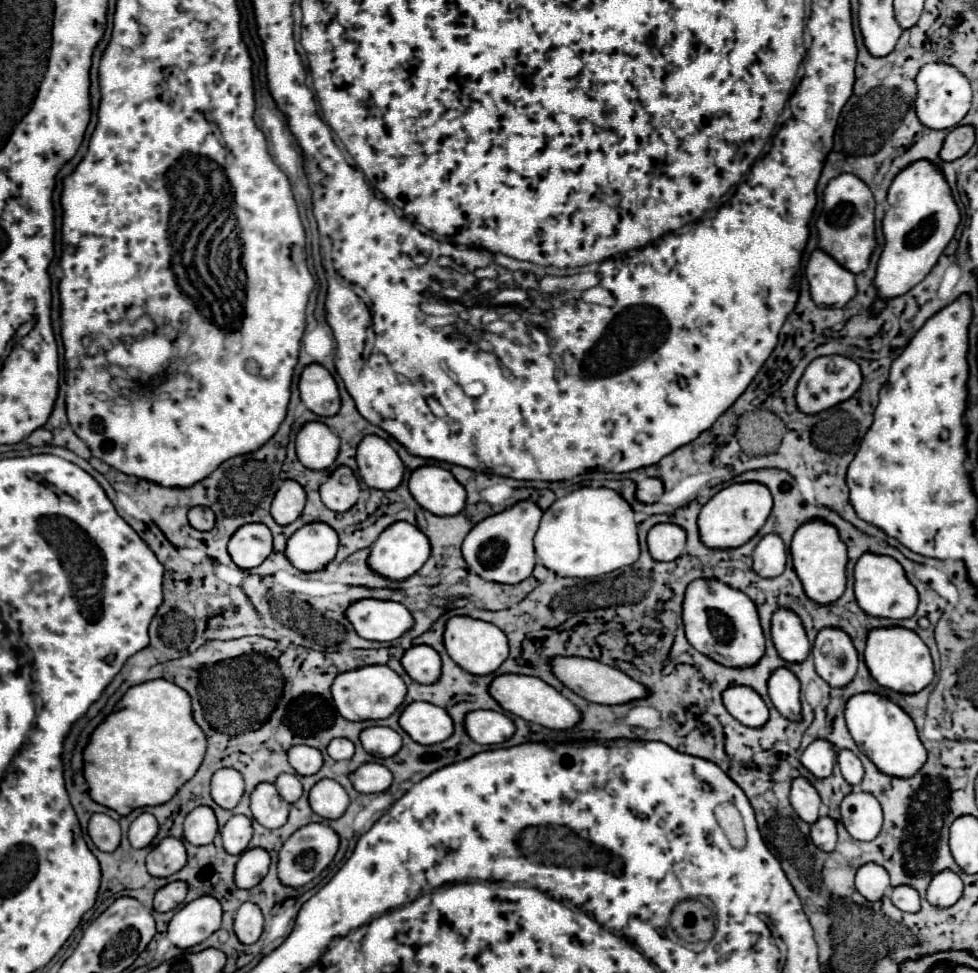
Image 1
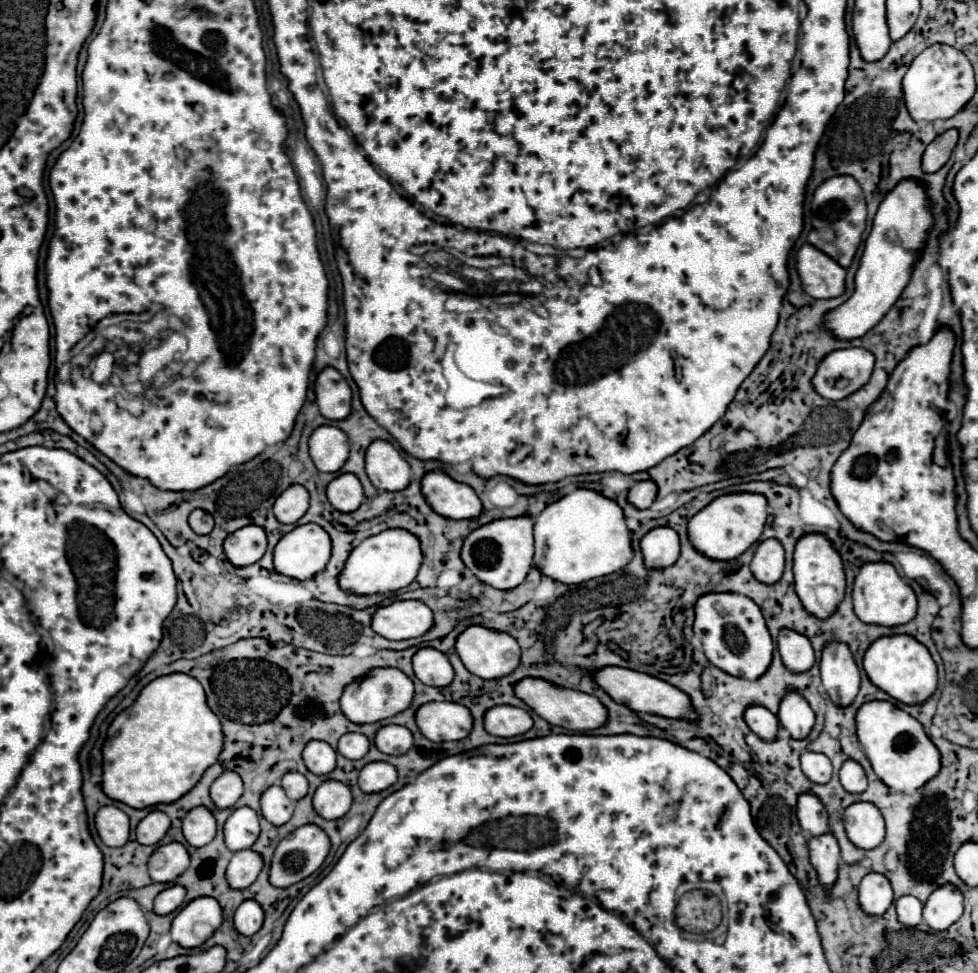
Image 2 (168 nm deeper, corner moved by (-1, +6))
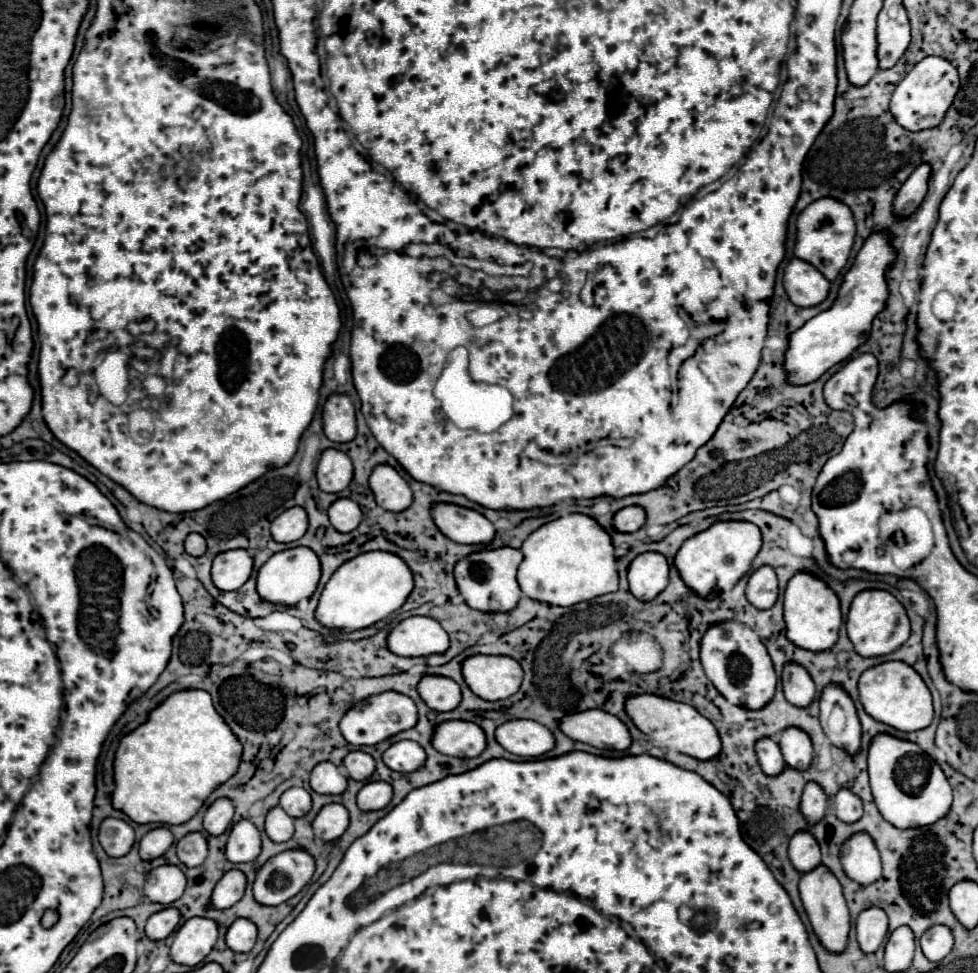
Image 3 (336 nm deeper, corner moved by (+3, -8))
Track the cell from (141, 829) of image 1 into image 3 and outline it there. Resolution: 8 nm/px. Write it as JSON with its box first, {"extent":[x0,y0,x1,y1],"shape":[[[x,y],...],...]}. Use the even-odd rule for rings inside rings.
{"extent":[138,828,172,860],"shape":[[[154,828],[150,832],[144,834],[144,838],[140,840],[140,846],[138,846],[138,852],[140,852],[140,858],[142,860],[152,860],[152,858],[158,858],[162,856],[170,844],[172,844],[172,832],[168,828]]]}

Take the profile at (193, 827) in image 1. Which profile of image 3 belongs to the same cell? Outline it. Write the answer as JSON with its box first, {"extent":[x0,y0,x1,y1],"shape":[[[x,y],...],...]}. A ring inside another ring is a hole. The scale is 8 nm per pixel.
{"extent":[176,832,208,866],"shape":[[[190,832],[176,844],[178,858],[186,866],[200,866],[208,856],[208,842],[202,832]]]}

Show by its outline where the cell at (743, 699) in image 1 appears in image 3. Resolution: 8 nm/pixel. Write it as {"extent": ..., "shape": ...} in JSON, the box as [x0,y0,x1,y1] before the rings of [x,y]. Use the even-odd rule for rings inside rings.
{"extent":[756,738,786,776],"shape":[[[760,738],[756,742],[756,756],[758,756],[758,762],[762,766],[762,770],[770,776],[774,774],[780,774],[786,766],[784,758],[782,758],[782,752],[780,752],[780,746],[776,740],[772,738]]]}

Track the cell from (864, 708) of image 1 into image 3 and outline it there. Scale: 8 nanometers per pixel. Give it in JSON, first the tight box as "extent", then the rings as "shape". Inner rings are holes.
{"extent":[868,732,952,828],"shape":[[[886,732],[876,734],[868,748],[868,774],[874,802],[880,814],[894,826],[918,828],[948,814],[952,804],[952,788],[940,766],[914,742],[906,742]]]}

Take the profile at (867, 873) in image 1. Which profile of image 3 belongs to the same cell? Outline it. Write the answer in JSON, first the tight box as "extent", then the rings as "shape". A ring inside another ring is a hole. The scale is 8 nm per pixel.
{"extent":[856,906,888,954],"shape":[[[870,906],[862,910],[856,918],[856,936],[858,944],[866,954],[872,954],[878,950],[878,946],[884,942],[888,934],[888,916],[882,908]]]}

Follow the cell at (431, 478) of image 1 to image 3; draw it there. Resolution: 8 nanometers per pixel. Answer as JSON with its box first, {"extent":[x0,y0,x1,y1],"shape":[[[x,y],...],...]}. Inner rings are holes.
{"extent":[432,504,496,544],"shape":[[[432,504],[434,524],[454,542],[486,544],[492,540],[496,528],[480,512],[456,504]]]}

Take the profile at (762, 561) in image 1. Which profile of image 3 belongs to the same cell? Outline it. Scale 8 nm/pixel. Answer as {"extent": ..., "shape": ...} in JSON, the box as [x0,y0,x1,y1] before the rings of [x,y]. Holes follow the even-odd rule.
{"extent":[746,566,778,610],"shape":[[[760,566],[758,570],[754,570],[754,574],[750,576],[748,586],[746,586],[746,596],[760,610],[770,608],[776,602],[778,578],[776,578],[776,572],[772,566]]]}

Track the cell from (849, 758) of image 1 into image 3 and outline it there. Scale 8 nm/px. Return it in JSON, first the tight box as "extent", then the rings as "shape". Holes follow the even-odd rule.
{"extent":[834,788,862,822],"shape":[[[848,788],[838,790],[834,796],[834,814],[844,822],[856,822],[862,816],[862,800]]]}

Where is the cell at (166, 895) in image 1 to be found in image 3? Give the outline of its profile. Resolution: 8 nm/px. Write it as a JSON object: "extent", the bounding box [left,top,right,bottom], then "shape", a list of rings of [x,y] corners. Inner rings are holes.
{"extent":[146,908,180,940],"shape":[[[164,908],[148,918],[146,936],[150,940],[164,940],[176,930],[178,922],[180,922],[180,912],[176,912],[176,908]]]}

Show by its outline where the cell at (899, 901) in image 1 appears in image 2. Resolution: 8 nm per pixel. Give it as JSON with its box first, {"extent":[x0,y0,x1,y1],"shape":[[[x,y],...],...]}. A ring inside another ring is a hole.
{"extent":[896,896,922,928],"shape":[[[902,896],[896,900],[898,922],[906,928],[914,928],[922,924],[922,902],[912,896]]]}

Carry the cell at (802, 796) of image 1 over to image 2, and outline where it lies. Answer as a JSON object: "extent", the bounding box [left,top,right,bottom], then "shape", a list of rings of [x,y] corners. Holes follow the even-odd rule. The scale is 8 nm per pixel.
{"extent":[796,794,828,836],"shape":[[[802,794],[798,798],[796,816],[798,816],[800,828],[806,830],[810,836],[820,836],[828,832],[828,814],[816,796]]]}

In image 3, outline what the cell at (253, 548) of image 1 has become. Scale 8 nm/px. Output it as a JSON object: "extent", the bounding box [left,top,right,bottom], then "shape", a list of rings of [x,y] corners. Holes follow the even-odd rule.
{"extent":[212,550,254,590],"shape":[[[228,550],[216,556],[212,564],[212,580],[220,590],[236,590],[240,588],[252,574],[254,558],[248,550]]]}

